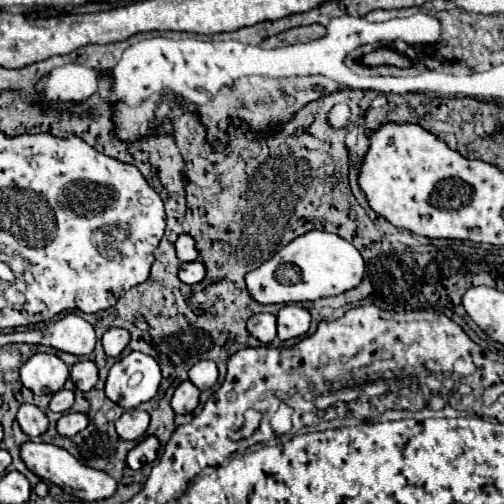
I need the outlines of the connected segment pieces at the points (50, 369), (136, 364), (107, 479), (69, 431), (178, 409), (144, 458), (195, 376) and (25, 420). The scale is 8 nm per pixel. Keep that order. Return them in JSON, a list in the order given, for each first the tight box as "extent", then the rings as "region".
[{"extent":[21,354,69,394],"region":[[[35,354],[21,366],[21,382],[33,394],[55,394],[69,378],[69,368],[55,354]]]},{"extent":[105,352,161,408],"region":[[[131,352],[113,364],[107,376],[105,394],[123,408],[137,408],[157,394],[161,370],[155,358],[143,352]]]},{"extent":[19,442,117,502],"region":[[[23,442],[19,446],[21,452],[21,460],[25,462],[25,466],[37,474],[41,480],[49,480],[53,484],[57,484],[59,488],[63,488],[67,494],[77,496],[83,502],[93,502],[93,500],[103,500],[115,494],[117,490],[117,482],[101,470],[93,470],[89,466],[83,466],[79,460],[75,460],[67,450],[55,446],[55,444],[45,444],[45,442]]]},{"extent":[57,412,89,436],"region":[[[69,412],[59,418],[57,432],[63,436],[75,436],[83,428],[87,428],[87,424],[89,424],[89,418],[83,412]]]},{"extent":[171,380,201,414],"region":[[[189,380],[181,382],[173,394],[173,400],[171,400],[175,414],[191,414],[199,404],[199,394],[201,392]]]},{"extent":[127,436,159,470],"region":[[[147,436],[145,440],[141,440],[127,456],[129,468],[139,470],[141,466],[153,462],[157,458],[157,448],[159,448],[159,440],[155,436]]]},{"extent":[189,360,217,390],"region":[[[203,360],[197,362],[191,370],[189,370],[189,380],[199,388],[199,390],[209,390],[215,382],[217,382],[217,366],[211,360]]]},{"extent":[17,404,49,438],"region":[[[23,404],[17,412],[17,422],[21,426],[21,430],[25,434],[29,434],[31,438],[41,436],[43,432],[47,432],[49,428],[49,418],[45,416],[45,412],[41,408],[37,408],[35,404]]]}]

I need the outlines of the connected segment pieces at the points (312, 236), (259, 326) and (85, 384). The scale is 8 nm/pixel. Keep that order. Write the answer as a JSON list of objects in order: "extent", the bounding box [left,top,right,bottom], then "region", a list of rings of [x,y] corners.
[{"extent":[245,230,365,304],"region":[[[311,230],[291,240],[271,260],[261,264],[257,270],[249,272],[245,280],[249,294],[259,304],[289,304],[343,294],[359,286],[363,274],[365,262],[351,242],[325,230]]]},{"extent":[247,314,277,344],"region":[[[255,314],[247,320],[247,330],[253,338],[261,340],[263,344],[271,344],[277,336],[275,316],[273,314]]]},{"extent":[71,360,97,392],"region":[[[81,360],[71,368],[71,380],[73,384],[83,390],[89,392],[89,388],[93,388],[93,384],[97,384],[97,366],[91,360]]]}]

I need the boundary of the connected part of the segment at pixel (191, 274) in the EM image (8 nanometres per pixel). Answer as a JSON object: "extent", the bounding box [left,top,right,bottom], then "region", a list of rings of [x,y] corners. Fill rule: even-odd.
{"extent":[179,260,205,284],"region":[[[195,260],[195,262],[181,264],[179,278],[185,284],[197,284],[197,282],[201,282],[205,278],[205,266],[203,266],[203,262],[201,260]]]}

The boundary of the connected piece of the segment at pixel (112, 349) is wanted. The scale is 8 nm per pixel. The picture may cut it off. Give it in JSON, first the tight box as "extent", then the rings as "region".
{"extent":[103,328,129,358],"region":[[[109,328],[103,334],[103,348],[107,356],[117,358],[127,344],[129,344],[129,332],[125,328]]]}

